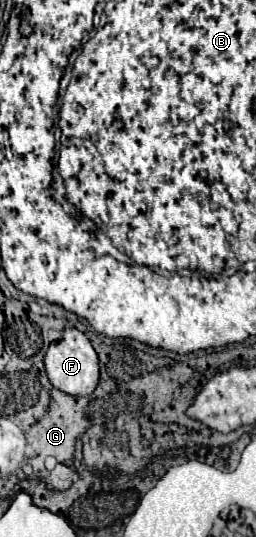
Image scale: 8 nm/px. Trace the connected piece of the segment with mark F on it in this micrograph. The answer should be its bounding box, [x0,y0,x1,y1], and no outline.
[46,328,100,396]

